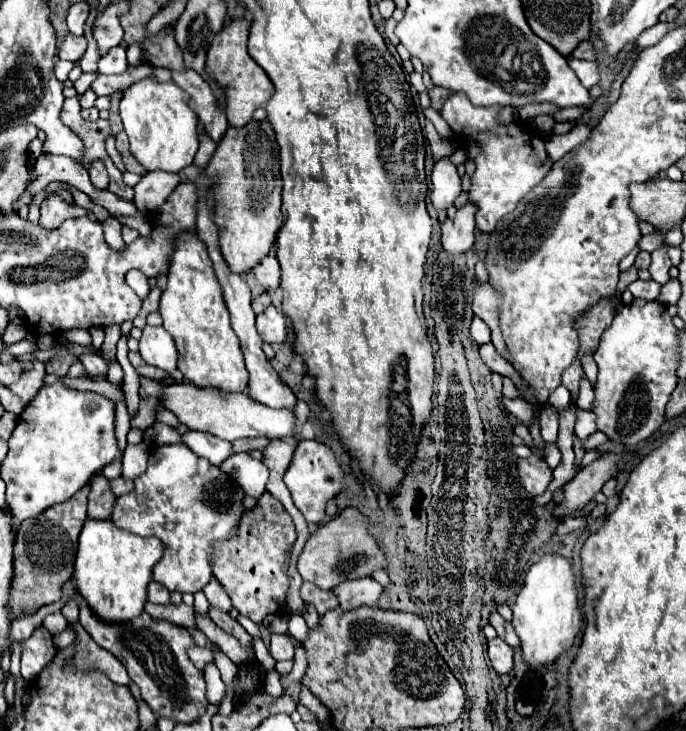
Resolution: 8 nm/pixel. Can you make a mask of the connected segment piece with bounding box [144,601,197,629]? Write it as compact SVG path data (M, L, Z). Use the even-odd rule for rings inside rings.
M148 601L148 603L144 605L144 611L146 611L148 615L152 615L154 619L166 619L166 621L170 621L182 627L197 628L193 607L183 602L179 605L157 605Z

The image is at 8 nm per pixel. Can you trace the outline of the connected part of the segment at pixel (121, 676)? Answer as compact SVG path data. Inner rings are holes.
M80 623L70 625L76 633L78 633L78 641L76 641L76 655L73 656L73 663L76 668L86 670L100 669L104 671L114 683L118 685L126 685L130 687L132 679L130 675L126 675L126 669L122 667L122 663L118 659L114 659L114 655L106 653L102 647L98 647L94 643L94 639L84 631L84 627Z

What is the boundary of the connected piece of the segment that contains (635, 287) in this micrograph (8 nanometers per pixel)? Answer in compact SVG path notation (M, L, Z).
M652 279L650 281L634 281L634 283L630 283L630 293L634 295L634 299L636 297L642 297L642 299L656 299L658 295L660 295L660 289L662 289L662 285L660 283L654 283Z

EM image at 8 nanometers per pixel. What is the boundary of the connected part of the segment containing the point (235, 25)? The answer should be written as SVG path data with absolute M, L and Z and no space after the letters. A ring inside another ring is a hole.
M240 17L240 19L234 19L230 25L226 25L214 37L208 49L208 59L206 59L206 69L210 71L212 79L216 79L228 95L226 115L232 127L246 125L252 119L252 113L272 97L272 81L264 73L264 69L258 67L258 63L248 55L248 49L246 49L250 23L252 23L250 19Z

